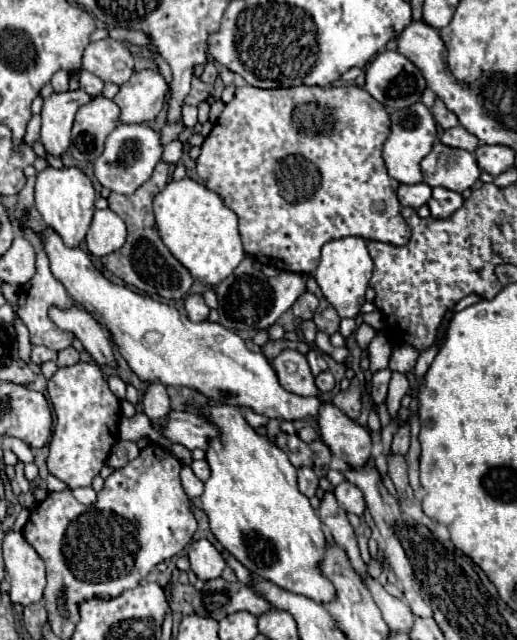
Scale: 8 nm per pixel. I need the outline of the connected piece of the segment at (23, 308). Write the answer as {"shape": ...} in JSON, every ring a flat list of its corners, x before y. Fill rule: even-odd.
{"shape":[[38,241,38,243,36,243,36,273,34,273,34,277,32,277,26,285,22,285,20,291,18,291,18,317,20,317,22,323,28,327,32,343,34,343,34,345,44,345,44,347,48,347,48,349,52,349,52,351,62,351,62,349,70,347,72,341,74,341,74,333,68,333,68,331,58,329,58,327,52,323,52,319,48,317,46,311,48,311,50,307,70,309,72,305,74,305,74,301,70,299,70,295,66,293,66,289,62,287,62,283,54,279,54,275,52,275,52,271,50,271,48,255,46,255,42,243]]}

